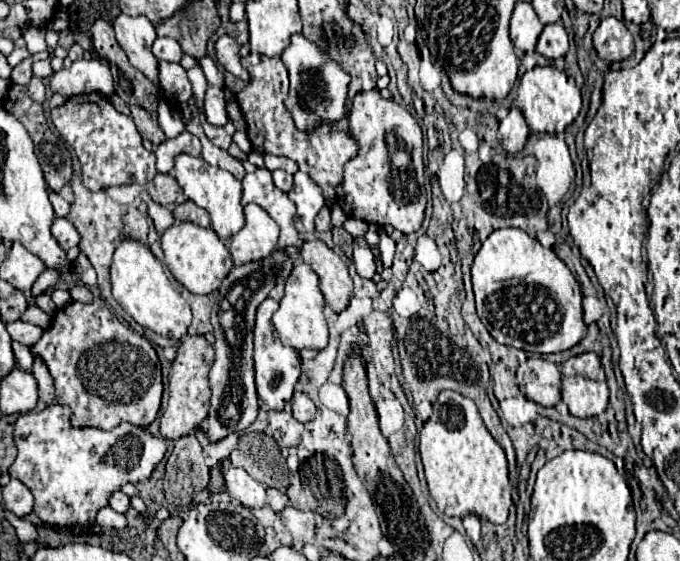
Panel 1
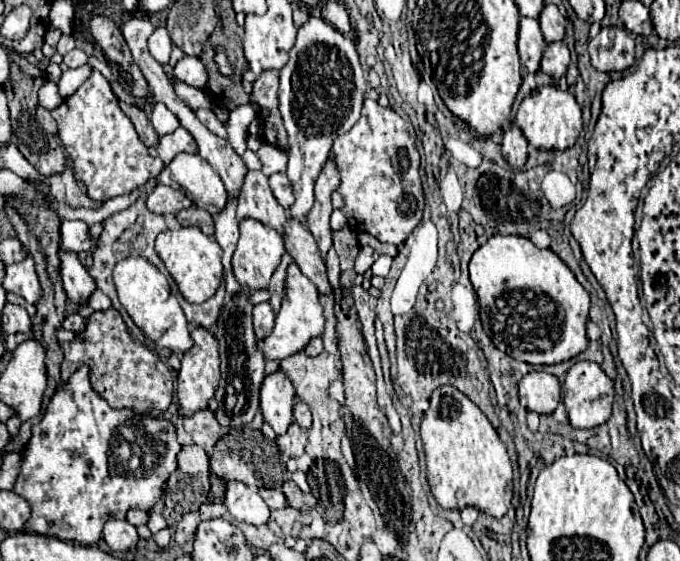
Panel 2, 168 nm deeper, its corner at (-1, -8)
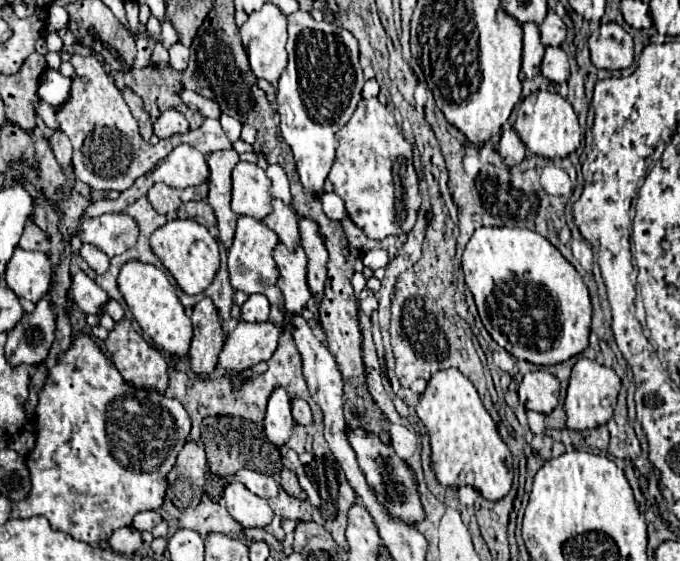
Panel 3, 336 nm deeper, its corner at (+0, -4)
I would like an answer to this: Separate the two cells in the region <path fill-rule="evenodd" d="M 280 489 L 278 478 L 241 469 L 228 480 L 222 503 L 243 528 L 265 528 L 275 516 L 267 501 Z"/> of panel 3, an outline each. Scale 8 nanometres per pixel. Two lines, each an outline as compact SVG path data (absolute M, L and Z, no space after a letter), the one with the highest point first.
M241 469L234 478L244 484L248 491L260 496L260 498L264 498L266 501L275 498L281 489L278 478L266 476L251 469Z
M235 478L228 480L222 503L232 518L245 529L265 528L275 516L264 498L248 491Z

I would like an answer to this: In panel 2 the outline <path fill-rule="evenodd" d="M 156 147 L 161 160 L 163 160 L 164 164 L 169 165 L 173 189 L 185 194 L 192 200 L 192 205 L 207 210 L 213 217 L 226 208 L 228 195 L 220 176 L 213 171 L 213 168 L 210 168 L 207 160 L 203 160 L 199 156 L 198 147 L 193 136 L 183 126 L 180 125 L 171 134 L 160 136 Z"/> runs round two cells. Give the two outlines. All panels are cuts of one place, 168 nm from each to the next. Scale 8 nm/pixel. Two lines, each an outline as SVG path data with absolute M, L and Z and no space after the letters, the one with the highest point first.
M181 125L171 134L160 136L156 147L159 157L166 165L169 165L171 160L181 152L198 153L198 147L193 136Z
M199 153L177 154L169 164L169 174L172 188L185 194L192 200L192 205L207 210L213 217L226 208L228 195L225 186Z

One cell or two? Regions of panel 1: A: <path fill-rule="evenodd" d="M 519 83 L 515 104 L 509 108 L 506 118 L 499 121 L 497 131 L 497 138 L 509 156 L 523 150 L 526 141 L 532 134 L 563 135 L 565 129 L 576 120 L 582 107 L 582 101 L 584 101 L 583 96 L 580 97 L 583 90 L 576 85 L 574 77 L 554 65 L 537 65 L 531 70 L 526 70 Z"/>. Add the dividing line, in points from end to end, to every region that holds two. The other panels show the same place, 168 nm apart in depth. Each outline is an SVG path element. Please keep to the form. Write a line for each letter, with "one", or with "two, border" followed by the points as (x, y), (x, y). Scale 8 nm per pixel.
A: two, border (514, 105), (521, 111), (532, 133)

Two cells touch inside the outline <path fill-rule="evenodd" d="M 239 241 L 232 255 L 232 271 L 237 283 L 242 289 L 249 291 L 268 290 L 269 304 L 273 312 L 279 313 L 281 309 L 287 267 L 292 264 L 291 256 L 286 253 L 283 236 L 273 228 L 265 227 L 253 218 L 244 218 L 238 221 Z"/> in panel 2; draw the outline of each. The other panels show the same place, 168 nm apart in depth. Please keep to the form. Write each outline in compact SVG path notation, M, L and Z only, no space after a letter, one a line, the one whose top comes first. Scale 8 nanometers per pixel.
M253 218L238 221L239 241L232 255L232 271L242 289L268 290L271 277L286 253L283 236L273 228L265 227Z
M285 253L281 259L281 264L275 270L269 283L268 292L270 297L268 301L275 313L279 313L281 309L285 291L285 277L287 277L287 267L289 264L292 264L291 256Z

